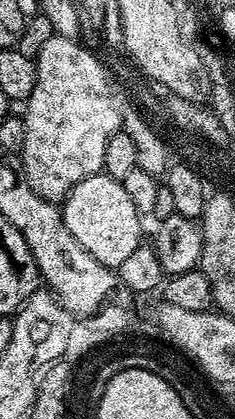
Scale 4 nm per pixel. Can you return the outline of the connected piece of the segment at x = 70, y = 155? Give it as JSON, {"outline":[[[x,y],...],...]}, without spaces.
{"outline":[[[56,34],[41,46],[35,60],[35,69],[39,77],[33,94],[26,100],[23,125],[25,142],[21,159],[23,172],[31,189],[41,198],[52,202],[62,202],[87,176],[97,176],[104,171],[105,148],[109,138],[121,128],[121,108],[115,105],[111,97],[111,88],[107,85],[107,76],[103,73],[100,57],[88,55],[87,49],[78,39],[70,40],[67,36]]]}

